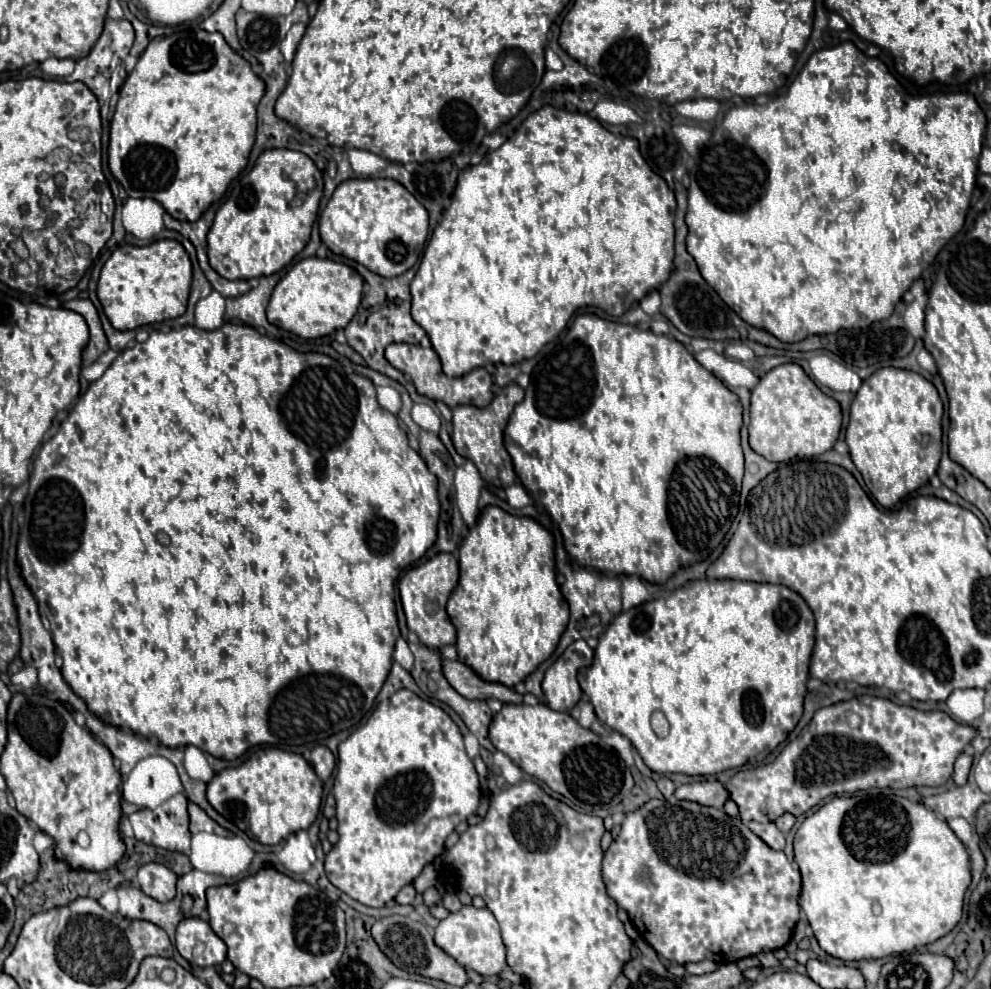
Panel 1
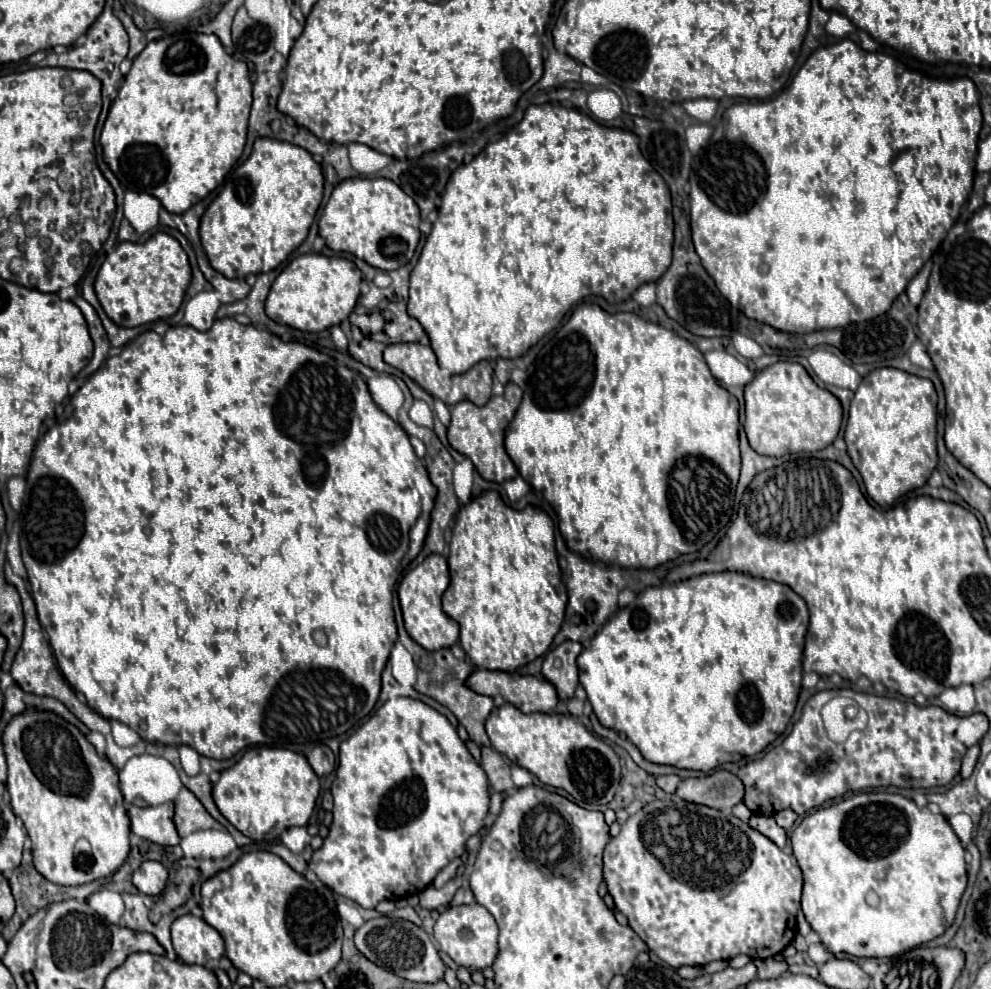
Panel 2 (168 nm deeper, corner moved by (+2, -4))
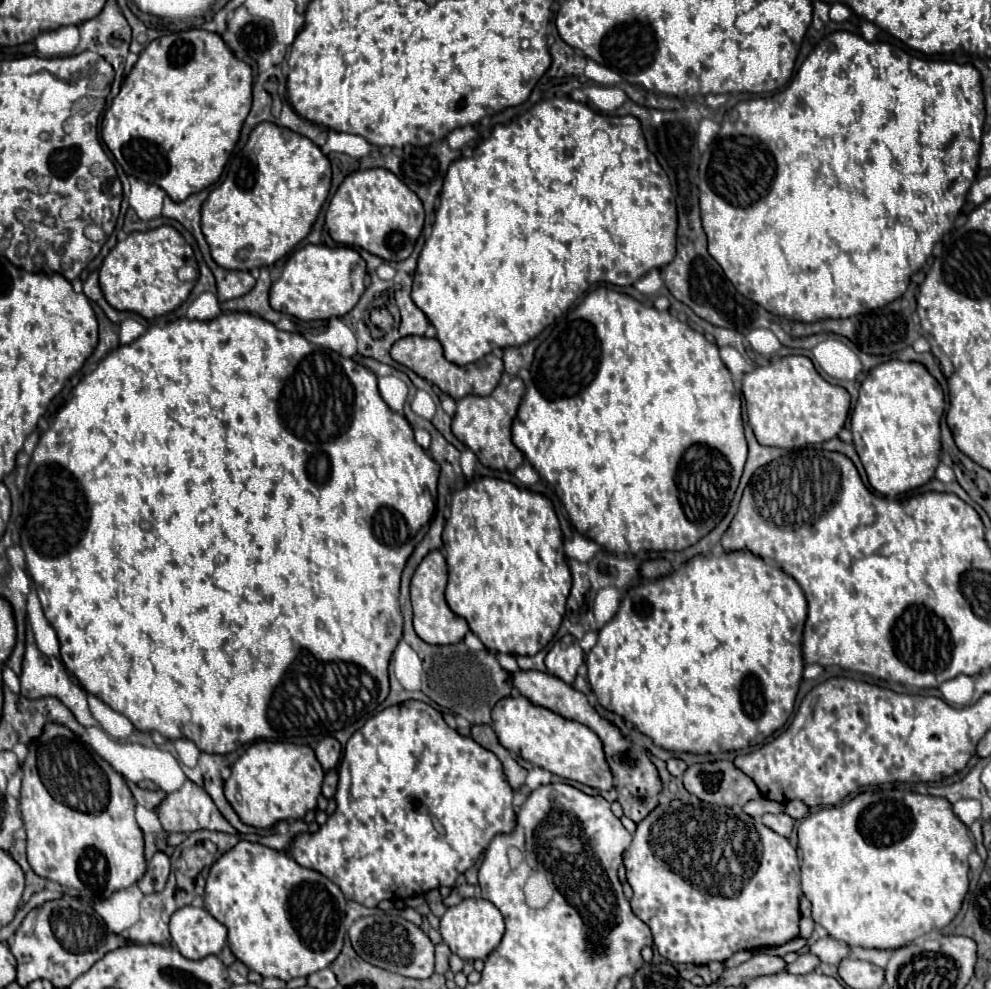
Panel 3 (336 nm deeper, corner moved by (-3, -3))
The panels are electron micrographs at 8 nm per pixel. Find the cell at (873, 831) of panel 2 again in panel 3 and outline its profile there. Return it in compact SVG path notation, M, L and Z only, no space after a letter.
M881 789L881 791L863 791L857 797L853 797L847 803L841 803L837 807L825 807L809 817L805 817L799 823L797 829L798 845L797 854L803 855L801 863L801 890L805 897L811 901L813 921L827 929L827 933L847 943L849 947L865 947L865 949L897 949L899 945L917 939L919 935L931 933L933 929L947 927L953 917L959 913L961 903L965 899L965 893L969 889L969 863L967 857L975 849L969 829L959 821L959 817L953 813L953 805L943 797L931 797L931 795L919 795L911 791L897 791L897 789Z

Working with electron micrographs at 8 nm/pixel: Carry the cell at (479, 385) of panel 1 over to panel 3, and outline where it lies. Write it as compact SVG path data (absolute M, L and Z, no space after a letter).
M405 337L405 339L399 339L393 347L391 347L391 357L409 367L411 371L415 371L419 377L423 377L425 381L437 385L443 393L451 395L453 399L459 399L463 395L467 395L471 389L475 395L491 395L491 391L497 387L499 379L501 379L501 373L503 373L503 361L489 353L485 355L483 359L475 361L475 363L469 363L465 367L457 367L449 361L445 361L443 357L443 351L441 351L441 343L437 339L425 339L425 337Z

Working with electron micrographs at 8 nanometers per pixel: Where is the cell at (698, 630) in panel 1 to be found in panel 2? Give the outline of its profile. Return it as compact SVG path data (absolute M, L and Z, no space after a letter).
M730 570L700 574L666 586L650 586L644 592L640 592L634 602L620 608L616 616L612 616L612 620L608 620L608 624L604 624L604 628L592 638L590 646L584 648L582 654L578 656L580 684L584 686L600 724L616 732L624 732L628 740L632 740L640 748L646 760L656 764L670 764L678 768L708 772L720 764L738 762L746 756L754 756L762 752L786 730L790 716L794 714L794 696L798 700L798 692L800 692L802 674L794 674L794 672L802 662L806 630L808 630L806 602L790 586L774 580L754 578L744 572L730 572Z

